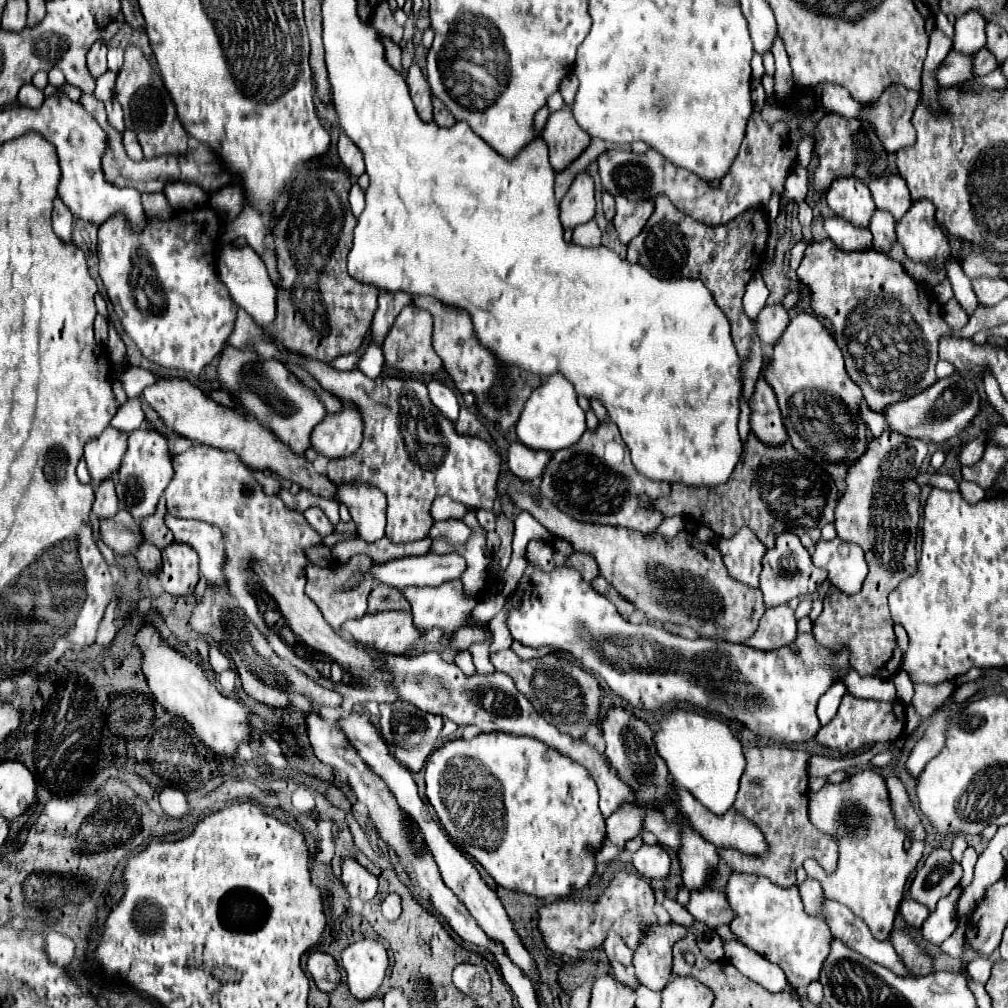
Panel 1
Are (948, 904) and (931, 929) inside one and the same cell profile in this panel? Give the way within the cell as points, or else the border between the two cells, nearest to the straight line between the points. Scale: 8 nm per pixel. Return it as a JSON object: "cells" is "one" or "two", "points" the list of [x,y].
{"cells":"one","points":[[940,917]]}

